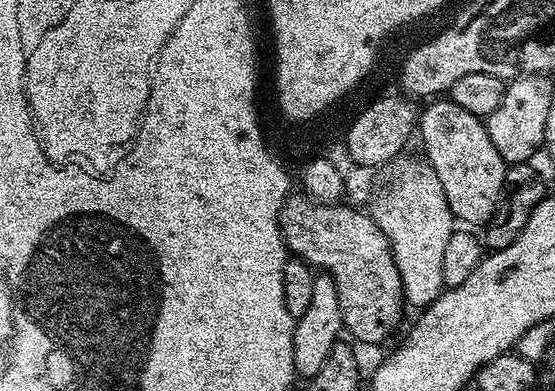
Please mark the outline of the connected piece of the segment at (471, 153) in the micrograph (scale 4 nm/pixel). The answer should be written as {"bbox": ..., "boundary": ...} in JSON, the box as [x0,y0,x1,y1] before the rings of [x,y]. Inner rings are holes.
{"bbox":[418,100,506,227],"boundary":[[[432,100],[428,106],[419,111],[418,114],[418,138],[424,141],[424,154],[429,166],[438,176],[438,184],[442,184],[442,192],[446,196],[446,204],[450,204],[450,212],[453,219],[469,222],[469,227],[483,227],[492,219],[492,213],[496,210],[496,205],[500,203],[500,190],[504,186],[504,171],[506,163],[504,158],[494,148],[494,144],[488,135],[488,127],[478,117],[466,108],[458,108],[451,100]]]}

